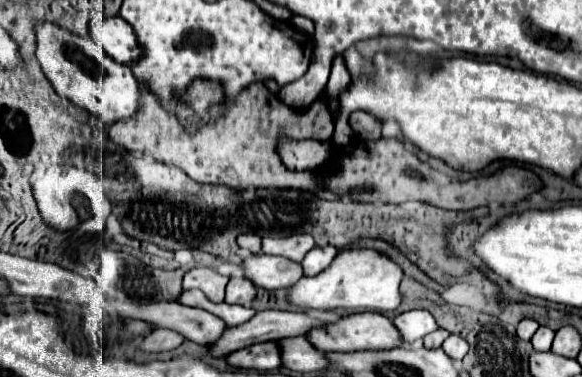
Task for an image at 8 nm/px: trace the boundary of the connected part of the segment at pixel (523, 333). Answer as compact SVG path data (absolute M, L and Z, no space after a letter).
M523 319L523 321L517 325L517 337L523 339L523 341L529 341L537 329L539 329L539 325L537 325L533 319Z

